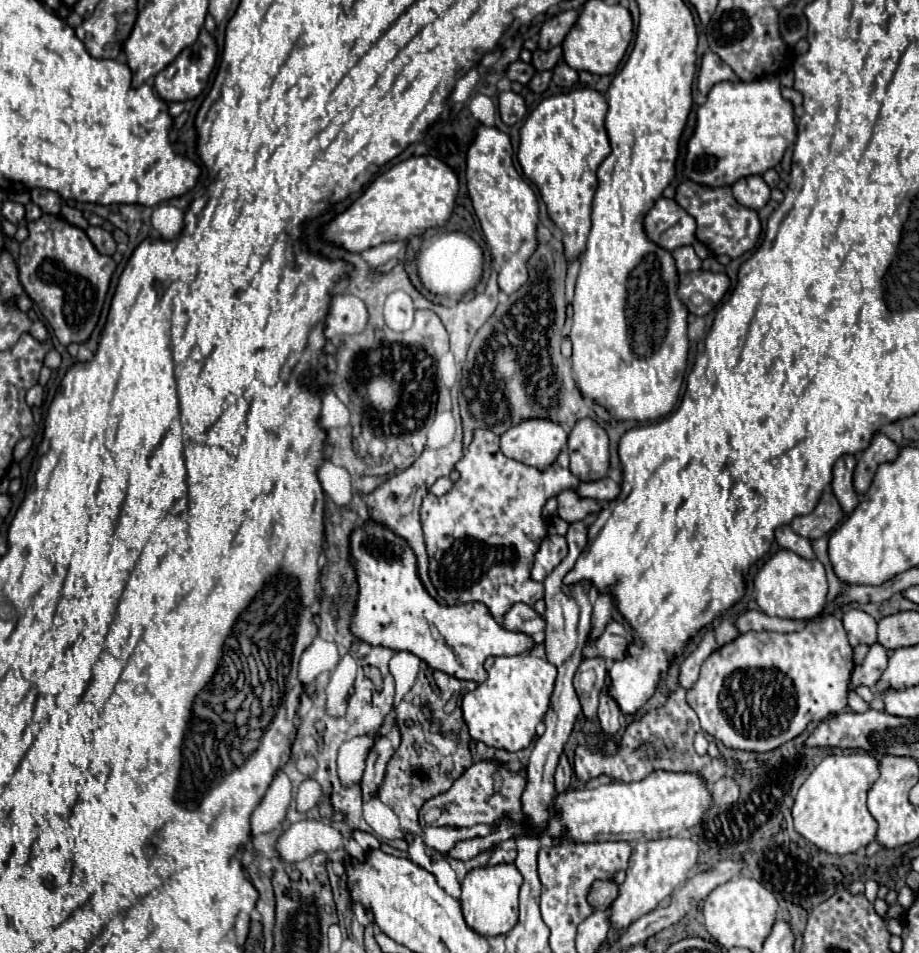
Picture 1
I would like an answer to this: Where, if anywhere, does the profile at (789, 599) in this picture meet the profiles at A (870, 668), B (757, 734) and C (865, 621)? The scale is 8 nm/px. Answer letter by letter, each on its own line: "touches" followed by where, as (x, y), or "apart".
A: apart
B: touches (814, 618)
C: apart

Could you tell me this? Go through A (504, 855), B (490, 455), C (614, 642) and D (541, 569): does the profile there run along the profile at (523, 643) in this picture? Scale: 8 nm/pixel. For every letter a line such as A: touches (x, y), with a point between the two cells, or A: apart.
A: apart
B: touches (478, 602)
C: apart
D: apart

